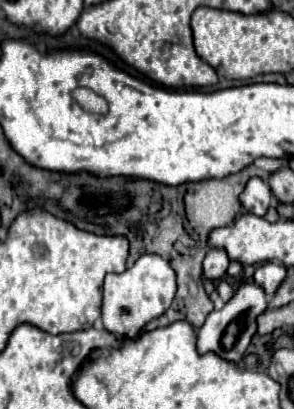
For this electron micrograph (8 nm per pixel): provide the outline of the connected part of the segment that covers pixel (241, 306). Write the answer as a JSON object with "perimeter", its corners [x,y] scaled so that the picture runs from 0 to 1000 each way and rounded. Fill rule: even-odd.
{"perimeter":[[[823,694],[796,729],[782,738],[769,738],[748,758],[714,763],[714,773],[701,778],[701,787],[687,792],[687,802],[673,807],[673,861],[701,866],[701,861],[728,861],[748,875],[810,890],[871,812],[871,773],[891,768],[905,758],[905,719],[898,709],[884,709],[884,699],[871,694]]]}

